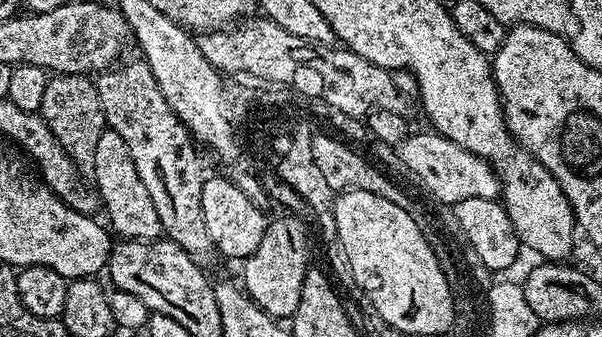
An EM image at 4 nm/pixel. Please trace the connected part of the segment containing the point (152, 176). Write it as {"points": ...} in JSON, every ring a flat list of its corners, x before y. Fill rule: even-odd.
{"points":[[126,62,103,71,95,79,98,100,102,100,104,121,114,132,118,132,118,136,122,136,122,140,126,140,126,148,130,148,130,160,134,160,134,168,138,168,138,176,142,176,142,184,146,184,146,192,150,192,150,200,154,200,160,228,167,241,181,246,195,262,207,264,214,258,214,247,210,232,206,232,206,220,202,220,202,184,206,171,196,159,194,139,180,123,170,104,166,104,166,96,162,96,147,62]]}

